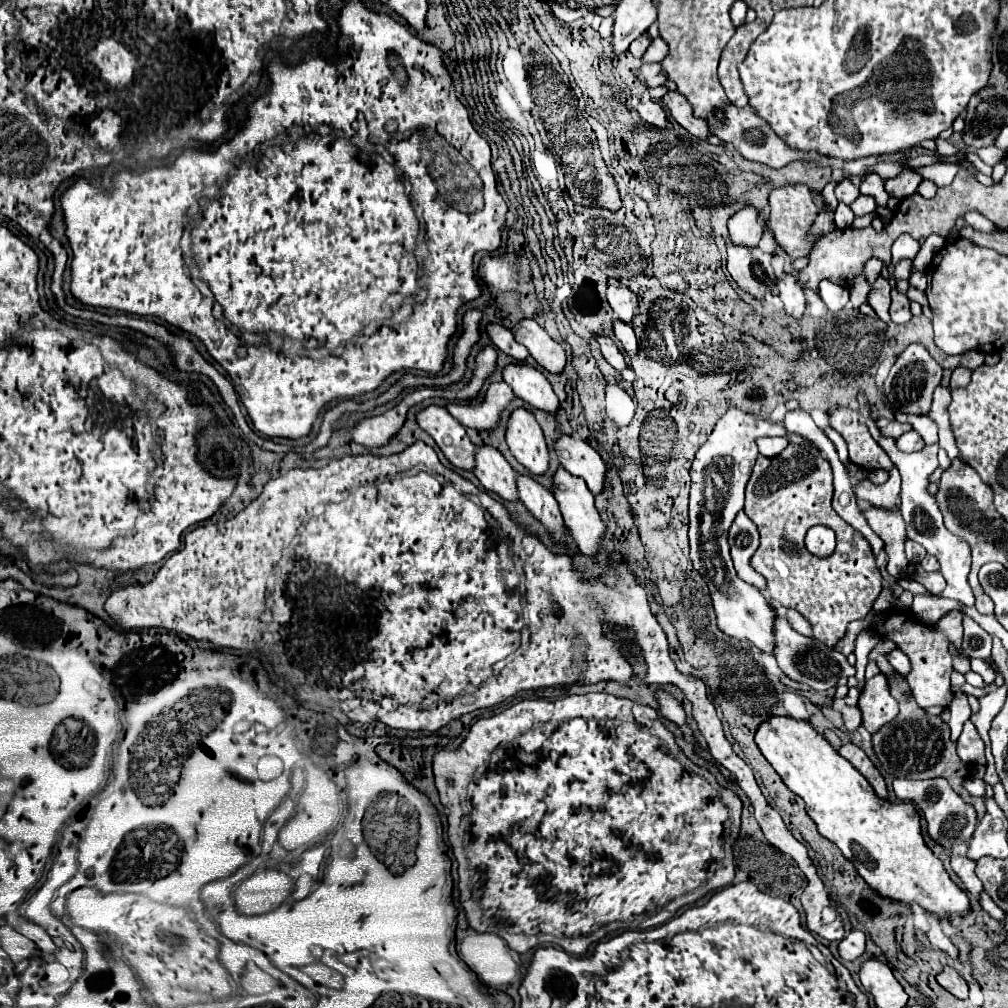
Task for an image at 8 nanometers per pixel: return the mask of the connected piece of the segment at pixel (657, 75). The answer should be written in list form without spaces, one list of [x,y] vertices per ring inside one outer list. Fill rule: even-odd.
[[[642,64],[636,70],[636,78],[638,78],[638,82],[642,82],[648,88],[662,86],[664,80],[666,80],[666,76],[662,74],[662,66],[660,64]]]

